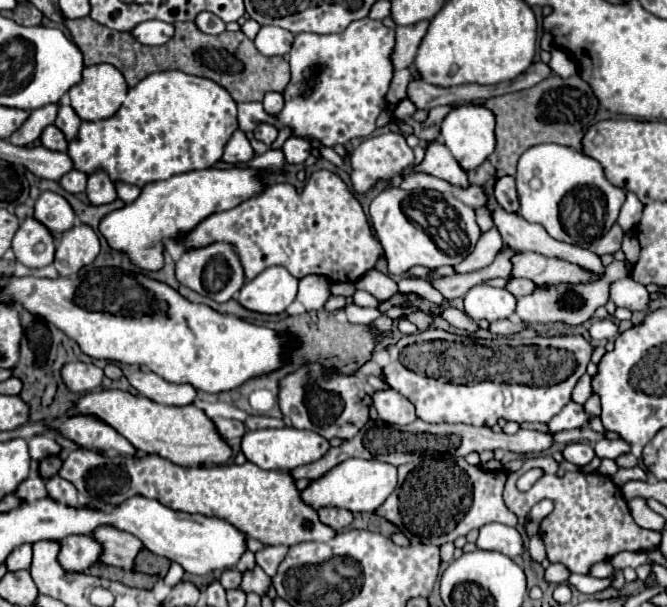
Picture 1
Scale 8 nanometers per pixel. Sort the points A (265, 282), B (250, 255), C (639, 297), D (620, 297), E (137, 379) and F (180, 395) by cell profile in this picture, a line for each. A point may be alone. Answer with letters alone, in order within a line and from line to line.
A
B
C D
E F

